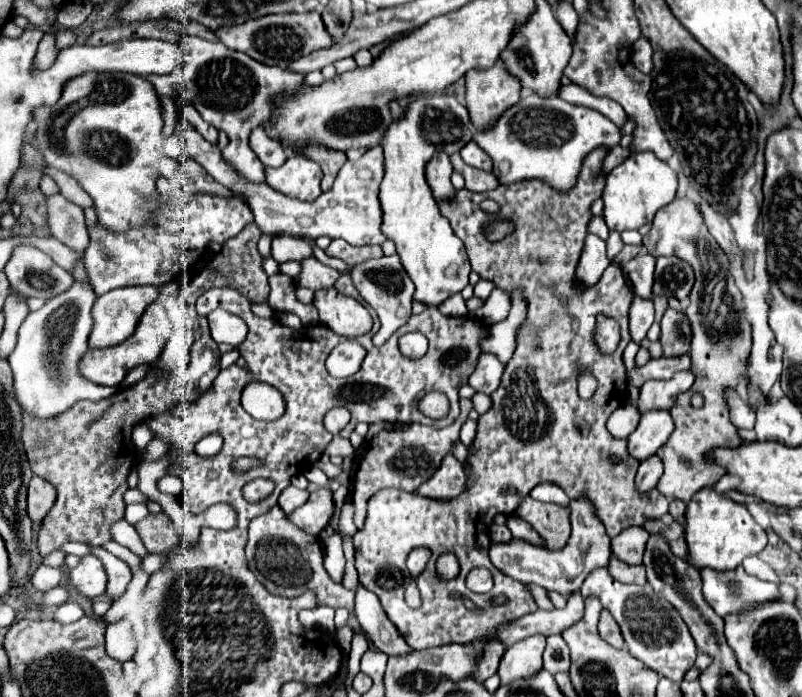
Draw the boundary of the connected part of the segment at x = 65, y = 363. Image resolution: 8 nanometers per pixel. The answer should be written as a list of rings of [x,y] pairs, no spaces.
[[[74,282],[62,296],[46,300],[46,304],[30,312],[18,330],[18,344],[8,356],[8,362],[14,372],[14,392],[22,408],[32,416],[52,418],[68,410],[78,400],[104,400],[116,392],[116,388],[98,386],[78,372],[78,360],[82,358],[88,346],[88,334],[94,326],[92,306],[96,294],[90,284]]]

